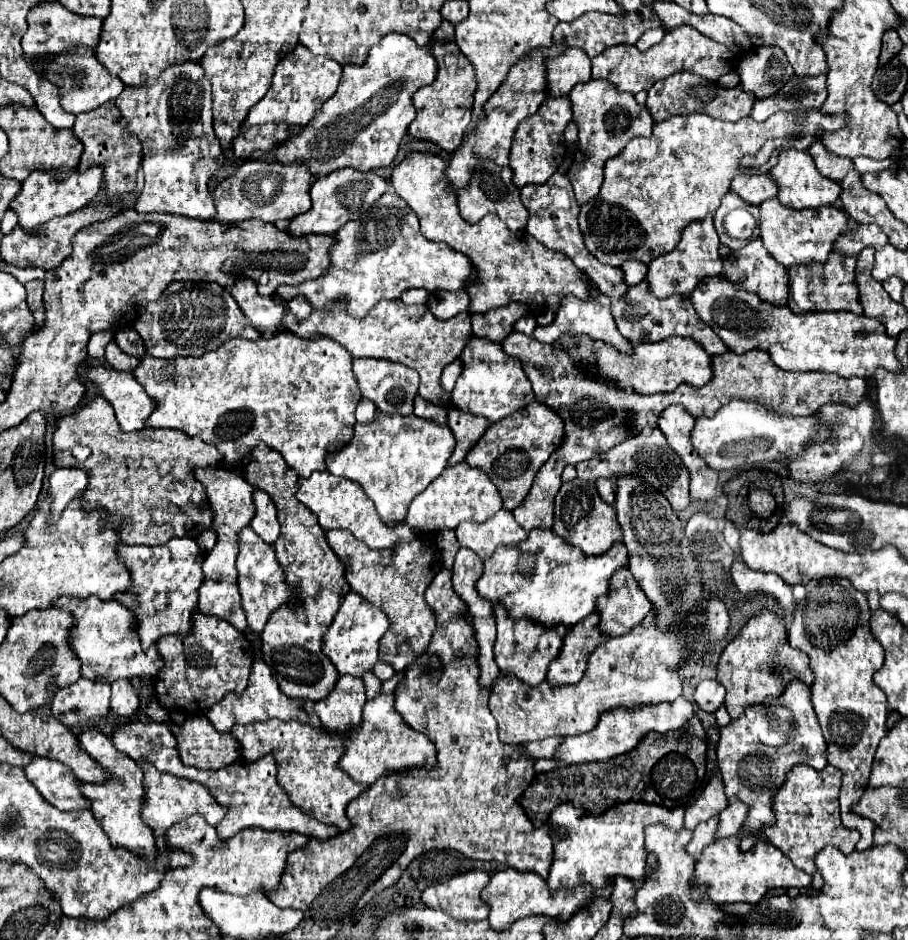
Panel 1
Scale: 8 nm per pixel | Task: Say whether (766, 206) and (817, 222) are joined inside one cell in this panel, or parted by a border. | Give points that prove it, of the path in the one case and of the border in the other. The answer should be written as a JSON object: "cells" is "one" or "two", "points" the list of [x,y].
{"cells":"one","points":[[792,213]]}

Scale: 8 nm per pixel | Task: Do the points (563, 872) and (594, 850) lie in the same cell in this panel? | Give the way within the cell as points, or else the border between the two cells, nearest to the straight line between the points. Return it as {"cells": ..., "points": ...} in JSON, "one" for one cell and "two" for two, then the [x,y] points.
{"cells":"one","points":[[570,862]]}

